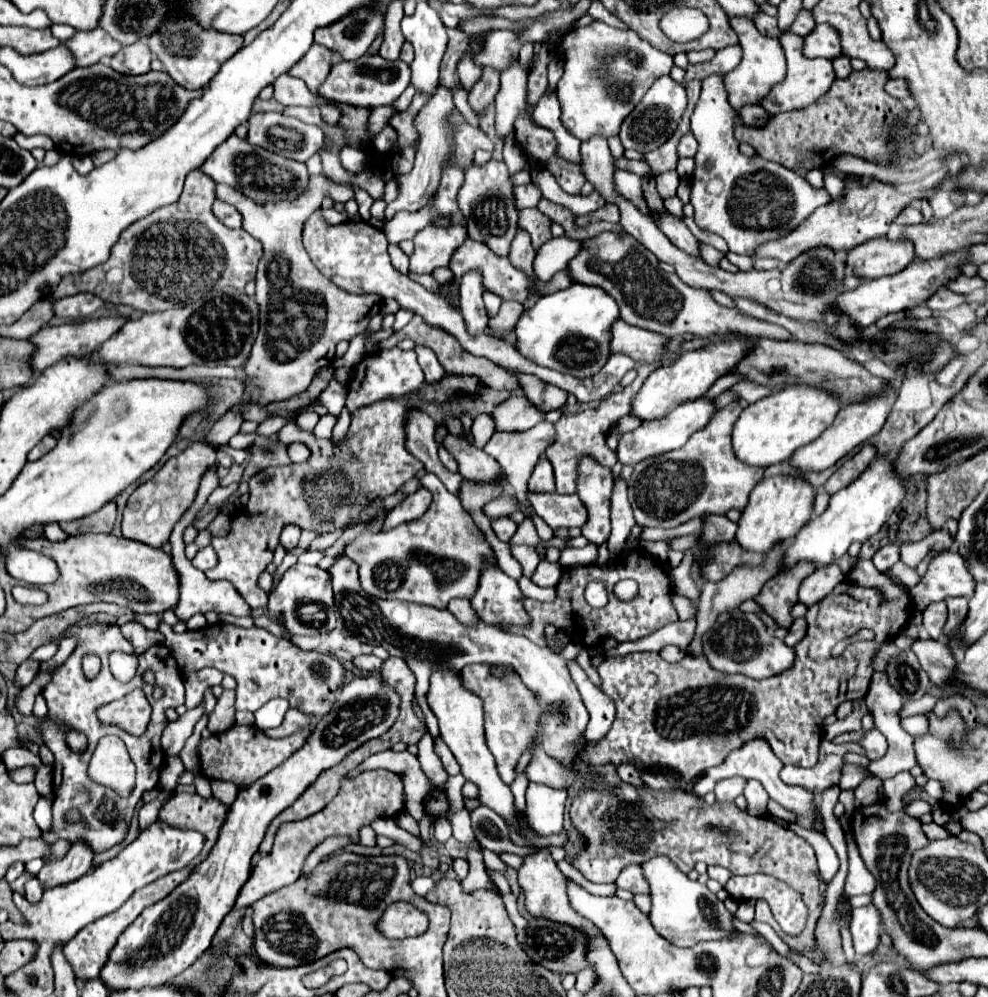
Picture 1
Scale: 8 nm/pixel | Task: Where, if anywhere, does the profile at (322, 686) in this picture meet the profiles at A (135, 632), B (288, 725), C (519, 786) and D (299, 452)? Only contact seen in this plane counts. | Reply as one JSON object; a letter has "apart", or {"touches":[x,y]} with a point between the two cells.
{"A":{"touches":[162,635]},"B":{"touches":[303,713]},"C":"apart","D":"apart"}

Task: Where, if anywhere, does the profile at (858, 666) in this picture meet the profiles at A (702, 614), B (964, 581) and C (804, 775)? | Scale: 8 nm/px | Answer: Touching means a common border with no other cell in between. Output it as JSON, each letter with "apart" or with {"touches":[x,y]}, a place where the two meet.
{"A":{"touches":[695,655]},"B":{"touches":[910,601]},"C":{"touches":[801,765]}}

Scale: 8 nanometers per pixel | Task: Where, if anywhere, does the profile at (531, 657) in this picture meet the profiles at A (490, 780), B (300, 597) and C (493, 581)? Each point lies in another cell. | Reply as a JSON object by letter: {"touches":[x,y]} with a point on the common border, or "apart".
{"A":{"touches":[428,690]},"B":{"touches":[333,593]},"C":{"touches":[490,624]}}

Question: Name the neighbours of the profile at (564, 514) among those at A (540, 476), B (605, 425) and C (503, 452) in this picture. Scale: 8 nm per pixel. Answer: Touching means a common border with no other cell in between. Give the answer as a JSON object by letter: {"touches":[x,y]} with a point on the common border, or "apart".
{"A":{"touches":[541,492]},"B":{"touches":[565,494]},"C":{"touches":[530,503]}}

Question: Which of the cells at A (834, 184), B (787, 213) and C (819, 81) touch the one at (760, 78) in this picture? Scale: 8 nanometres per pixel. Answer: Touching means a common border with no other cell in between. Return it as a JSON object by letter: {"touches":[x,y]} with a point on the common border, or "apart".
{"A":"apart","B":{"touches":[727,97]},"C":{"touches":[786,70]}}

